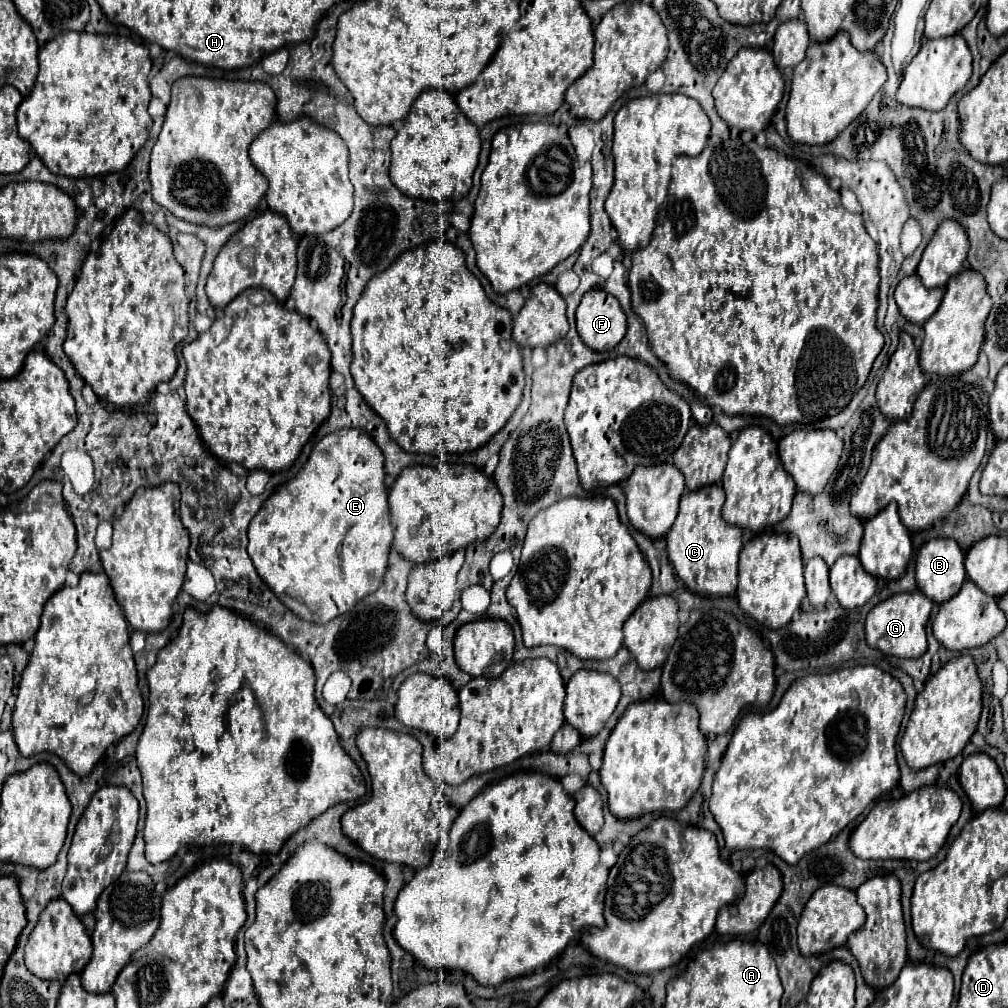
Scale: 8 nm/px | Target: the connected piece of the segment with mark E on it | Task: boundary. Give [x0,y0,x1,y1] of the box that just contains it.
[248,429,394,623]

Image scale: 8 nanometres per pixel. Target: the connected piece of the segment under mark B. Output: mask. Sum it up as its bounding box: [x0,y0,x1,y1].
[916,539,966,605]

